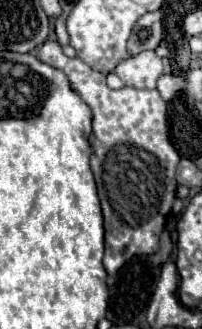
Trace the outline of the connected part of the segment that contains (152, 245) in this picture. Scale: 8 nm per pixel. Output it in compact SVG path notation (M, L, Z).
M46 40L36 52L36 58L62 70L72 90L76 90L92 110L90 146L94 154L90 162L104 214L104 268L114 276L132 256L154 254L158 250L160 232L176 198L176 168L180 156L168 140L166 102L158 90L136 90L128 86L110 90L104 74L92 70L80 58L64 56L58 42Z

